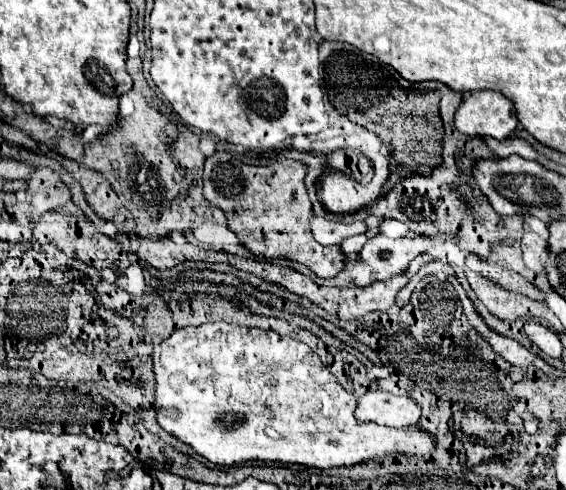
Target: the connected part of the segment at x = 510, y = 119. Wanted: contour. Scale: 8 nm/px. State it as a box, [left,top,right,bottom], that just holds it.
[454,90,518,140]

